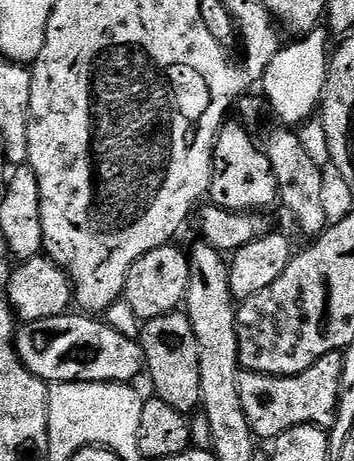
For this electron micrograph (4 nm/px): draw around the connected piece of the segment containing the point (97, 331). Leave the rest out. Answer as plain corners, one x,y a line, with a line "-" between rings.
66,314
25,324
16,333
17,357
46,384
129,384
145,368
140,343
89,314

